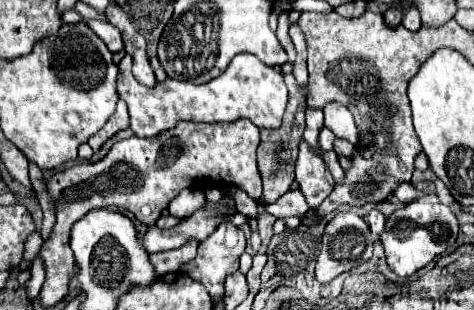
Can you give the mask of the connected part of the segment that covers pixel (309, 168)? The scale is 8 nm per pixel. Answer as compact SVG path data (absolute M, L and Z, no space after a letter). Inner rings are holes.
M305 140L299 146L295 176L309 208L317 208L331 194L335 186L335 180L327 170L325 162L309 150L309 144Z

